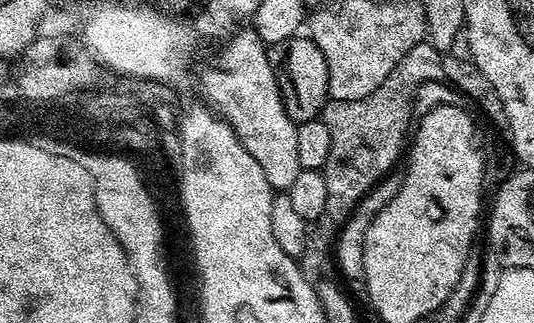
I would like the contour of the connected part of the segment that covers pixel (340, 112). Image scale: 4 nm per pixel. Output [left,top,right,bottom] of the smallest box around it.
[322,43,444,226]

